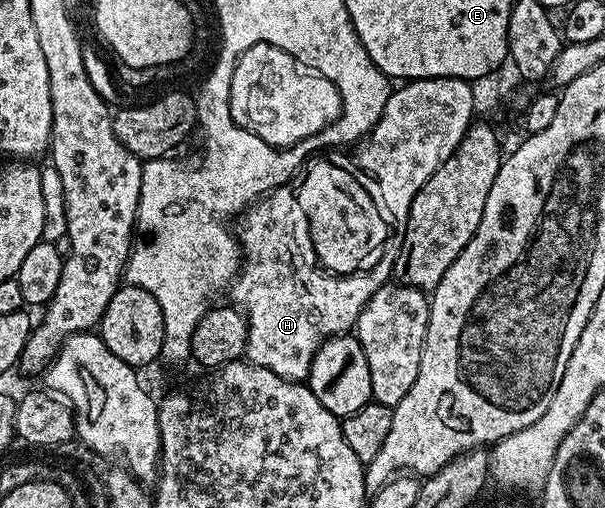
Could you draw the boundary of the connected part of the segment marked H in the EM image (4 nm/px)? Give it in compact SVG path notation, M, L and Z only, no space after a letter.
M423 77L409 79L398 85L401 86L398 89L396 86L390 92L387 107L383 107L383 115L375 123L373 130L356 146L358 167L363 172L370 173L375 180L381 181L379 201L392 230L379 256L368 266L369 273L358 271L338 275L322 269L321 262L315 255L315 247L311 243L307 215L303 215L303 207L299 207L297 194L288 184L280 185L272 193L266 193L240 214L236 222L237 229L235 225L235 236L237 244L241 247L243 260L239 276L229 286L227 296L230 297L228 300L244 313L249 325L244 356L252 365L267 367L267 371L275 371L275 375L288 381L304 382L321 346L331 337L348 334L356 326L359 315L371 295L375 295L379 287L390 284L393 264L401 250L401 234L407 227L415 195L419 195L423 183L427 183L427 179L431 179L437 168L453 154L455 147L459 147L463 135L475 117L472 87L470 82L464 81L462 77Z

